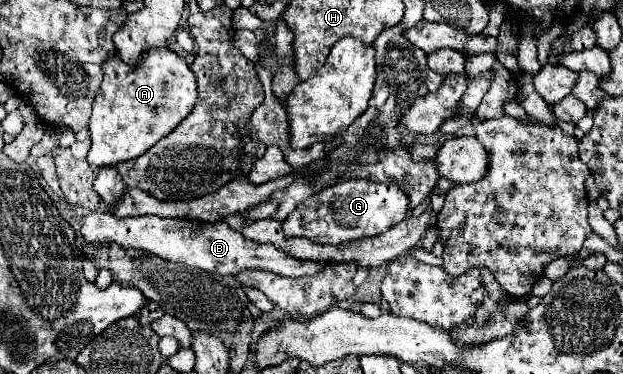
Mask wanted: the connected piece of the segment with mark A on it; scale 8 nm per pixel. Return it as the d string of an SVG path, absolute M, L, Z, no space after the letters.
M149 48L135 66L129 66L119 56L113 56L105 60L101 68L103 82L95 96L93 114L89 120L91 148L87 160L95 168L115 166L119 162L139 158L155 142L173 132L195 106L195 74L173 48Z

